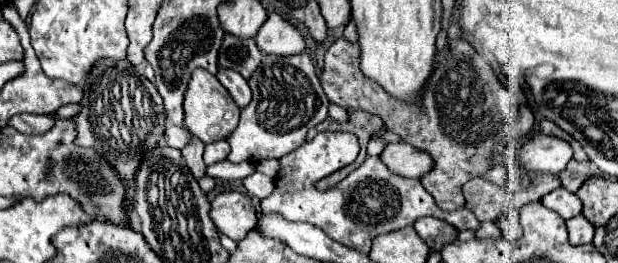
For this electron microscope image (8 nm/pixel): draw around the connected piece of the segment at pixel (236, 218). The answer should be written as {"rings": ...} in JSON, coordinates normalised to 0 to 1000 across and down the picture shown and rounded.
{"rings":[[[367,726],[345,757],[341,833],[358,886],[390,916],[416,856],[416,802],[406,749],[383,726]]]}

